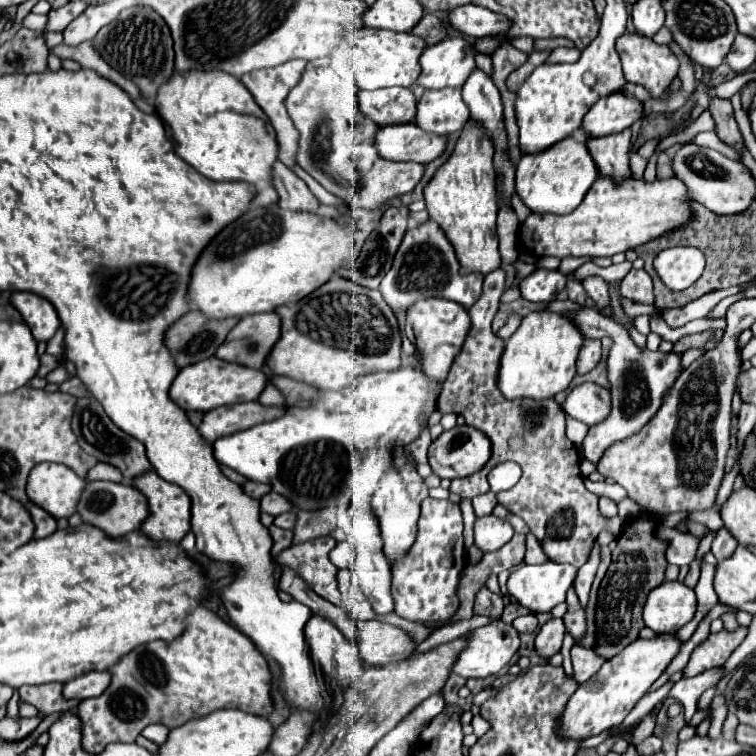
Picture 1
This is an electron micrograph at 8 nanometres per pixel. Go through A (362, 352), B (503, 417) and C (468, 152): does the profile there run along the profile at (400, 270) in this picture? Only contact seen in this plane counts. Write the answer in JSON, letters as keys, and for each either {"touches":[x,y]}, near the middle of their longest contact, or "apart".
{"A":{"touches":[386,301]},"B":{"touches":[480,293]},"C":{"touches":[454,250]}}

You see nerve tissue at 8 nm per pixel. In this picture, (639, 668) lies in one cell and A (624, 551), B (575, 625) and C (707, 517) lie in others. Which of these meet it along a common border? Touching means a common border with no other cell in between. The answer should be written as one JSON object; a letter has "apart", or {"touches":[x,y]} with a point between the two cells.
{"A":{"touches":[623,648]},"B":"apart","C":"apart"}

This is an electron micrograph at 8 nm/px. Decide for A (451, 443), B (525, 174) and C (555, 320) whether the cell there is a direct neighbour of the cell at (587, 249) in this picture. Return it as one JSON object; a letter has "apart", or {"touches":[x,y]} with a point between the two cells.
{"A":"apart","B":{"touches":[574,209]},"C":"apart"}

